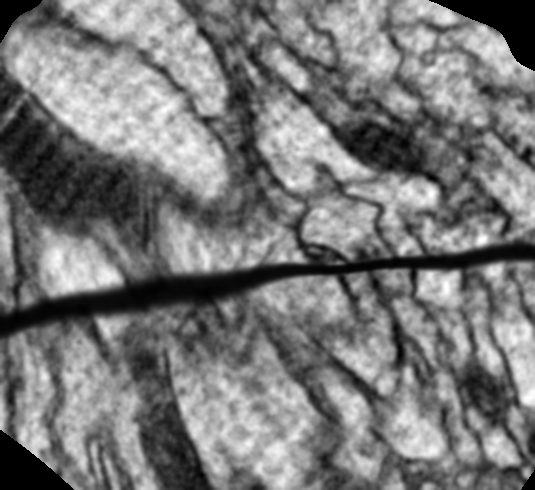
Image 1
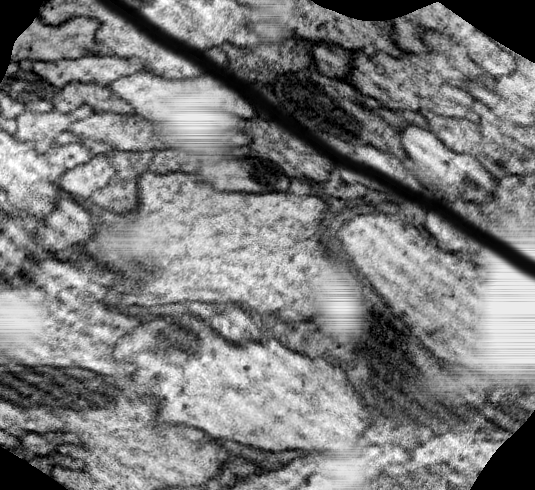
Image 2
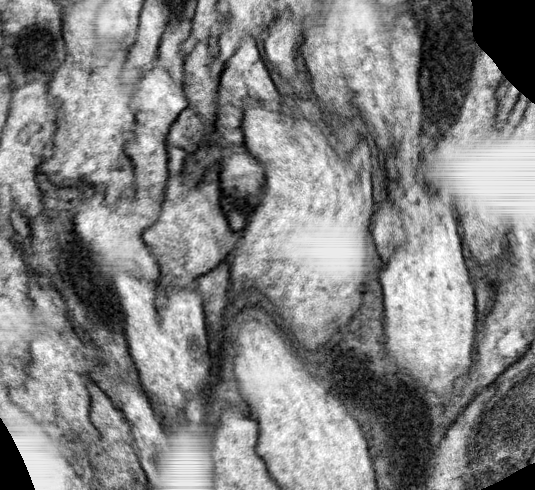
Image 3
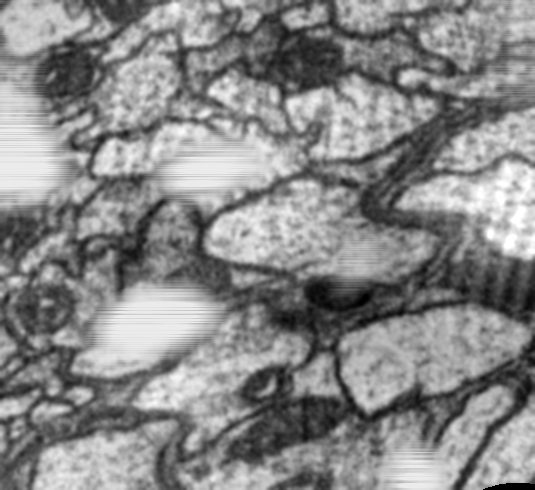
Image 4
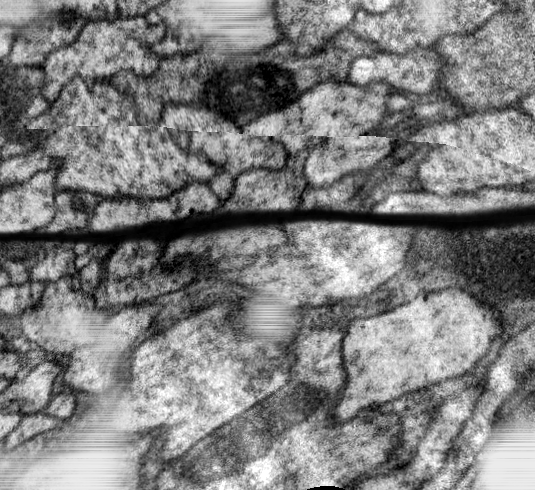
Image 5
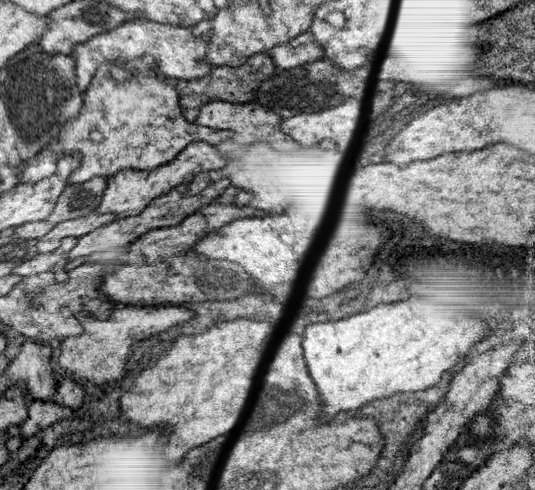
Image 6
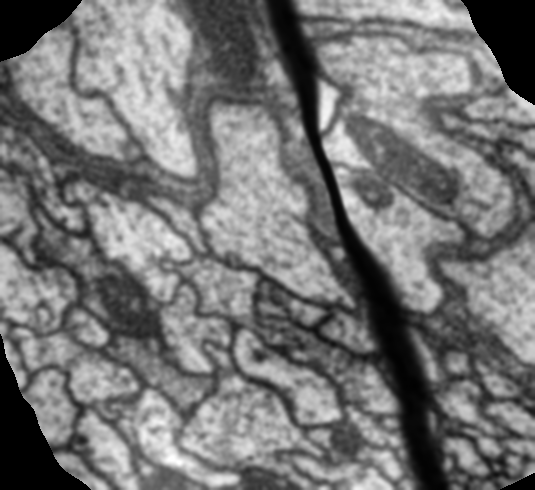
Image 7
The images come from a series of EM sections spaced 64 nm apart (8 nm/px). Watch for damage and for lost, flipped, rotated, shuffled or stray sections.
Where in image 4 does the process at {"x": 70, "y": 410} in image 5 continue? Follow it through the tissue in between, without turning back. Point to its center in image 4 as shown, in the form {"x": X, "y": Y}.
{"x": 79, "y": 395}

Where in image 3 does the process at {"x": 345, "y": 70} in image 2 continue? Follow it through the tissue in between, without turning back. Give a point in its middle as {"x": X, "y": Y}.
{"x": 50, "y": 311}

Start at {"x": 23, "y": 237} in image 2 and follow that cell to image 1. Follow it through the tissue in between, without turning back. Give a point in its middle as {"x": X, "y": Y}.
{"x": 359, "y": 453}

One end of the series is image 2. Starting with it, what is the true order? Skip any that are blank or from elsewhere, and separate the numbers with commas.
2, 3, 1, 5, 6, 7, 4

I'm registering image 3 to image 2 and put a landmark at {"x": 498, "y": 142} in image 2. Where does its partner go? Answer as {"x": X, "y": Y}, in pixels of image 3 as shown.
{"x": 112, "y": 461}

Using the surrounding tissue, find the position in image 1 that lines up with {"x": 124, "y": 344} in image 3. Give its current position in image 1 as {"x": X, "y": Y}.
{"x": 339, "y": 129}

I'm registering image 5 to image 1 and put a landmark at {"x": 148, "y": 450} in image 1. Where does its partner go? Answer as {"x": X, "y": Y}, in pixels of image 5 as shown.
{"x": 235, "y": 470}

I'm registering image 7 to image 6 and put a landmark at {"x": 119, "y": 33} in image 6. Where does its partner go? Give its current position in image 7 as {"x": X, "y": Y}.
{"x": 180, "y": 471}

